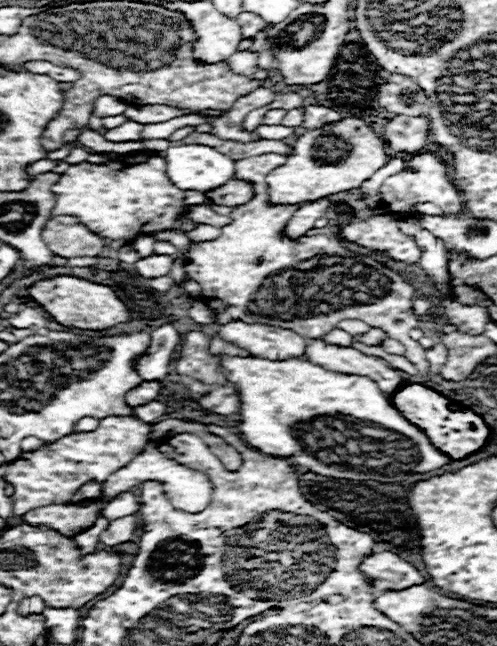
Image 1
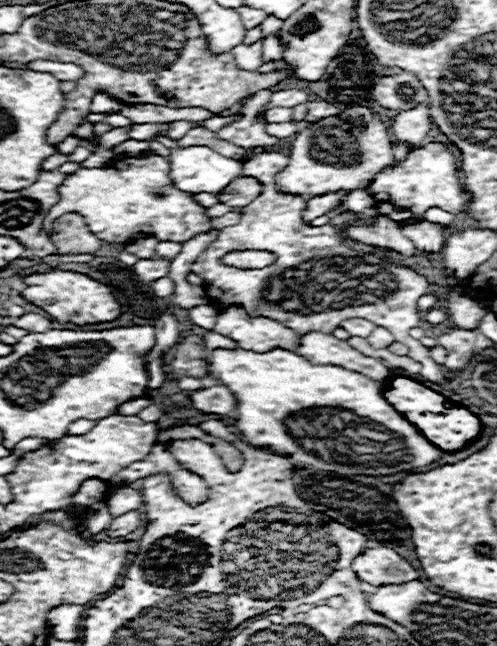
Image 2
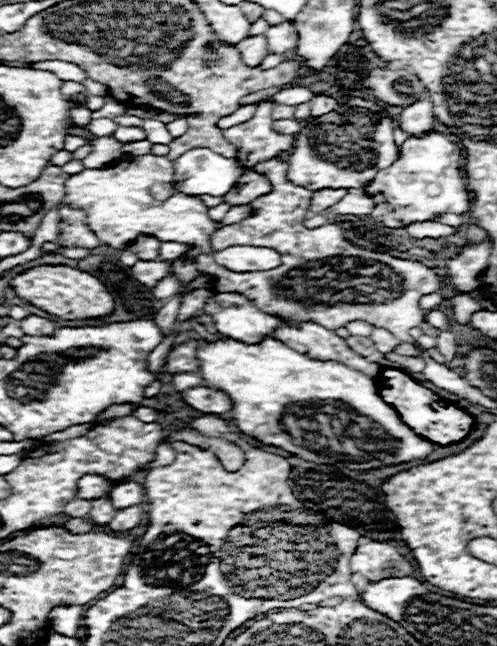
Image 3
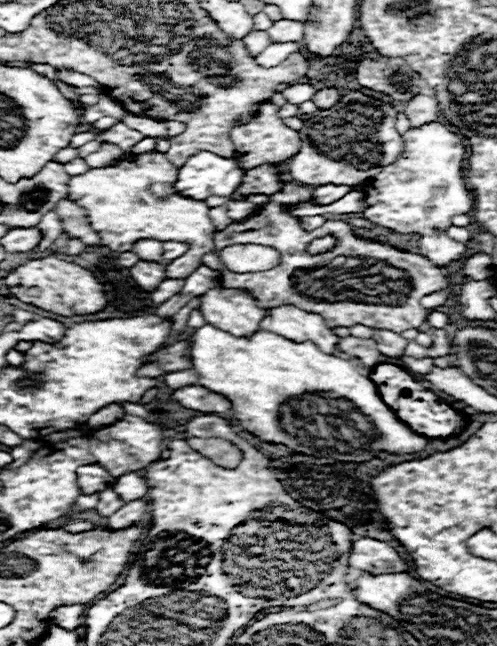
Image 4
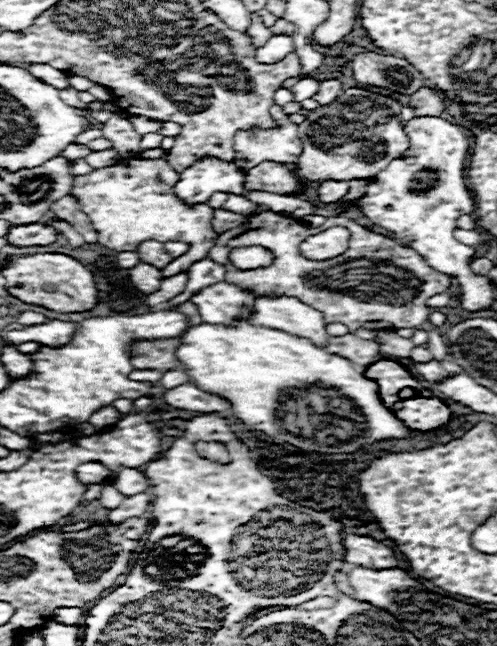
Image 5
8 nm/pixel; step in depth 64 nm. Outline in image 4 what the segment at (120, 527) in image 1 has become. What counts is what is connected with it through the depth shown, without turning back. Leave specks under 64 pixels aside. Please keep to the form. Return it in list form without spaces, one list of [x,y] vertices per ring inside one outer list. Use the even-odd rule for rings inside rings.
[[[146,496],[140,498],[140,500],[132,500],[132,502],[126,502],[120,510],[116,510],[112,516],[108,516],[108,526],[110,528],[126,528],[134,522],[140,522],[142,514],[146,512],[146,506],[148,506],[148,500]]]

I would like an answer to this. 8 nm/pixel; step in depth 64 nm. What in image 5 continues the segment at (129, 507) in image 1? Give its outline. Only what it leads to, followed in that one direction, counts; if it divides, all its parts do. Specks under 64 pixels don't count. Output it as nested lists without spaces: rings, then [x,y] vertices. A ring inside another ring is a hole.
[[[124,468],[122,472],[112,476],[112,484],[124,496],[132,496],[132,494],[144,492],[148,488],[148,478],[144,476],[144,472],[136,470],[136,468]]]

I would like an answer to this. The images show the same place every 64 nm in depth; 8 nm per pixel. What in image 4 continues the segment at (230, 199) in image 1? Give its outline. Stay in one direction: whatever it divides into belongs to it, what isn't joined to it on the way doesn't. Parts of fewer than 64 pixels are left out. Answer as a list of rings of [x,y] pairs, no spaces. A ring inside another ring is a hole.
[[[260,164],[248,172],[244,172],[244,184],[240,184],[234,200],[244,198],[246,194],[274,194],[282,190],[282,182],[278,180],[280,168],[276,164]]]

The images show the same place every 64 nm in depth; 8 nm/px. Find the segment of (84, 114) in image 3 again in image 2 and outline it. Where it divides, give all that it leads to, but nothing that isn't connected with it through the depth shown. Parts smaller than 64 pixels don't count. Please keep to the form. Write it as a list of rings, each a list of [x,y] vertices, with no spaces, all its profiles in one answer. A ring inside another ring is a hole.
[[[86,120],[74,131],[74,136],[91,143],[96,143],[99,138],[93,132],[93,125]]]

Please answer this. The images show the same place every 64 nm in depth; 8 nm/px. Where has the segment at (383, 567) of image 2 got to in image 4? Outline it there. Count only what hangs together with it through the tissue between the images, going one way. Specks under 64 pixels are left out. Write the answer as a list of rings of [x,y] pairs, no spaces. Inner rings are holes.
[[[360,538],[352,542],[352,552],[348,556],[352,568],[380,574],[380,572],[408,572],[406,560],[398,556],[394,548],[386,542],[374,538]]]

